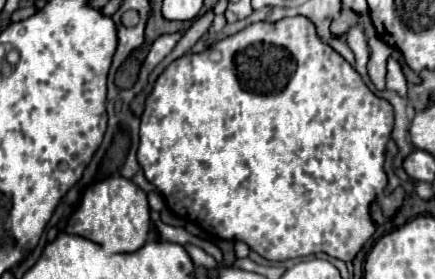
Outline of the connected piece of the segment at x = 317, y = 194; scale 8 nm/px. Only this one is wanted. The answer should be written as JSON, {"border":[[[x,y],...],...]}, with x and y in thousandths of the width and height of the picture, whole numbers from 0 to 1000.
{"border":[[[660,61],[637,82],[618,82],[618,75],[582,82],[554,104],[549,118],[494,154],[480,183],[453,197],[434,190],[398,219],[366,269],[347,341],[333,362],[333,398],[324,412],[324,477],[320,477],[324,513],[315,541],[315,577],[338,649],[366,677],[384,742],[402,771],[434,785],[457,814],[480,821],[508,857],[559,864],[572,878],[572,892],[623,935],[660,935],[678,921],[752,907],[756,921],[798,943],[862,835],[862,799],[853,792],[848,735],[890,663],[880,577],[885,577],[885,520],[899,491],[899,462],[903,462],[903,384],[885,355],[862,348],[853,319],[834,297],[830,269],[779,190],[770,190],[752,154],[738,147],[720,75],[710,75],[706,61]]]}

